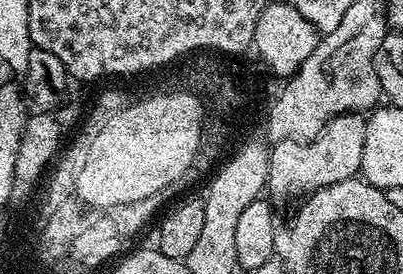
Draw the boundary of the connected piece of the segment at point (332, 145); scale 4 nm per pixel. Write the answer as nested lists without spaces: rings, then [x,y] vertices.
[[[341,113],[333,117],[314,141],[279,141],[269,149],[267,197],[274,206],[296,202],[328,185],[357,177],[363,163],[363,138],[366,118],[359,113]]]

